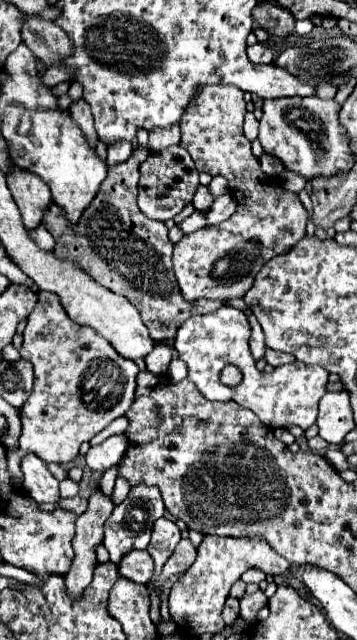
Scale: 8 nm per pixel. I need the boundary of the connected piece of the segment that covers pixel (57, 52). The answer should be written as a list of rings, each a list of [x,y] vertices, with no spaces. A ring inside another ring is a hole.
[[[27,16],[21,28],[23,44],[47,66],[57,66],[61,58],[71,54],[71,40],[63,30],[41,16]]]

